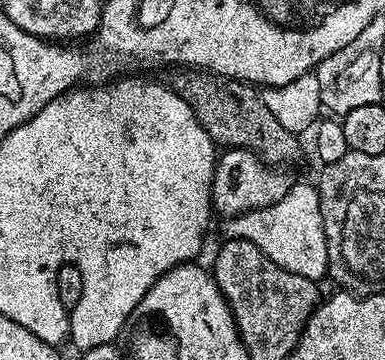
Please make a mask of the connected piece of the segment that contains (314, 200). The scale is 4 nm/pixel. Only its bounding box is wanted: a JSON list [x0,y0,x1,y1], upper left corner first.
[226,182,327,281]

